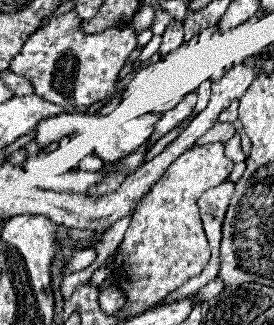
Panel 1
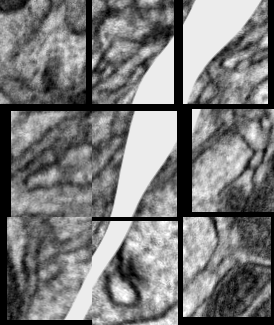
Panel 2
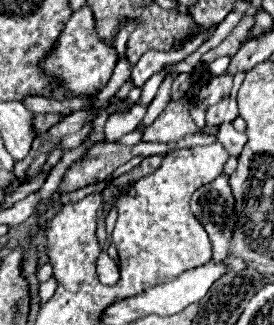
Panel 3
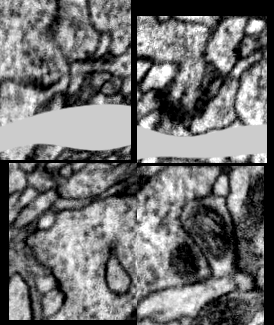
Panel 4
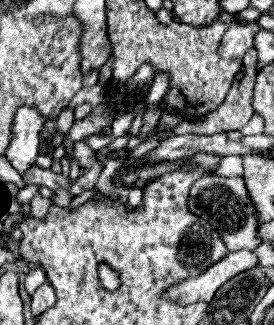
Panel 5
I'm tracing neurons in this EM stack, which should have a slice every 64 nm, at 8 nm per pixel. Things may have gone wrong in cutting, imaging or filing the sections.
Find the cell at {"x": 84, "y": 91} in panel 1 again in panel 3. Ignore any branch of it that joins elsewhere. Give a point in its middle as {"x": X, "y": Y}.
{"x": 84, "y": 62}

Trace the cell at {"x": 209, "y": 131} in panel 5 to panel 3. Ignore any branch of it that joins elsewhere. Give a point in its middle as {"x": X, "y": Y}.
{"x": 228, "y": 110}

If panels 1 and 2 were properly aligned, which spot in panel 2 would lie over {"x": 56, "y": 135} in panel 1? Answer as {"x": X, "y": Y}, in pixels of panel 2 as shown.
{"x": 63, "y": 142}

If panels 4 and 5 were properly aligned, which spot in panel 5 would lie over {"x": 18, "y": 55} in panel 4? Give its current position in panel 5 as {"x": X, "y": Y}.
{"x": 26, "y": 81}

